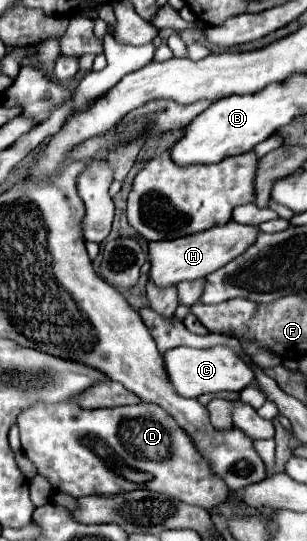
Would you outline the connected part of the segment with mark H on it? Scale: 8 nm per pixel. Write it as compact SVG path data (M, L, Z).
M233 218L223 226L213 226L209 230L181 236L175 240L161 240L161 242L149 242L149 254L151 254L151 280L157 286L175 286L183 280L197 280L205 278L207 274L223 268L227 262L243 254L261 234L259 226L251 224L239 224Z

